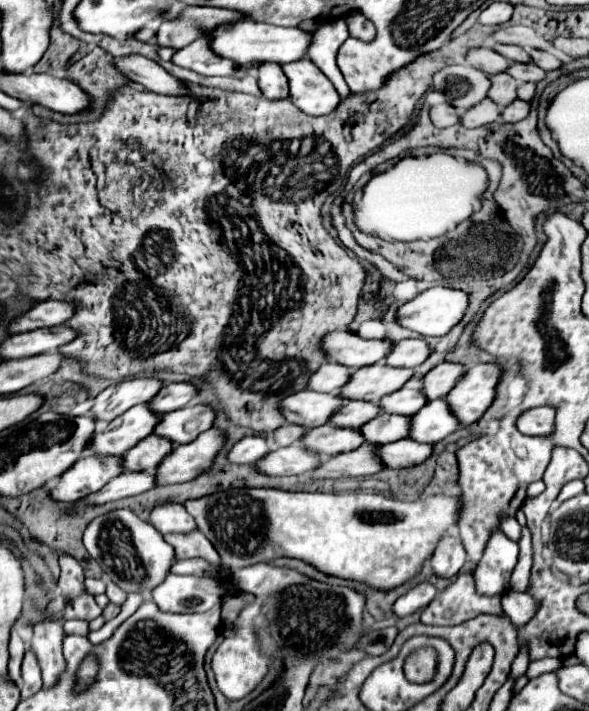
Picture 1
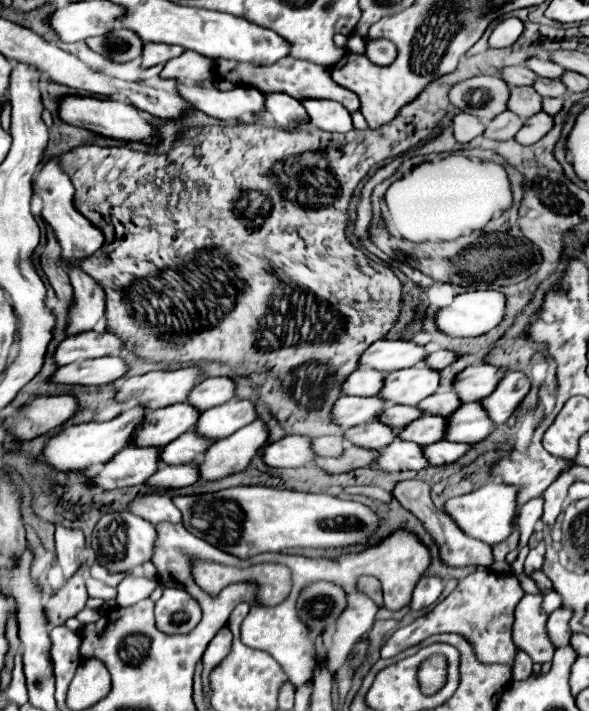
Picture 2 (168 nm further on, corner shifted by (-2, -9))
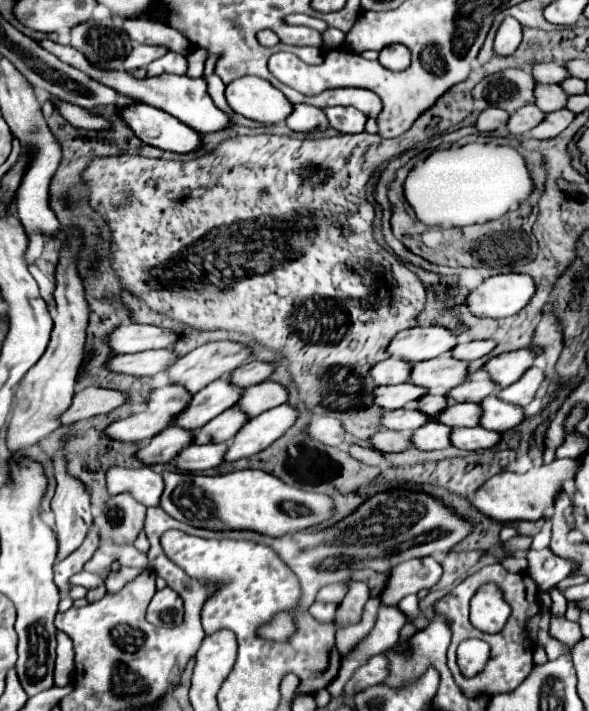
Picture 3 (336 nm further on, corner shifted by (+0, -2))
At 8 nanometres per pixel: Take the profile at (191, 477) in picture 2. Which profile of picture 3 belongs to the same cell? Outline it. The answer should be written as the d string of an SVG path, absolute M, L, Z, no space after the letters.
M205 443L205 445L189 445L179 453L175 463L185 471L205 471L219 467L227 453L227 443Z

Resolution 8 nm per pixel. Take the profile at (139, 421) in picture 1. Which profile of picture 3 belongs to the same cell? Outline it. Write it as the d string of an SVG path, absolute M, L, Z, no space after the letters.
M217 379L193 395L189 407L181 413L181 417L175 419L173 425L183 429L201 429L207 421L211 421L225 409L237 405L241 393L245 393L245 389L233 385L231 379Z

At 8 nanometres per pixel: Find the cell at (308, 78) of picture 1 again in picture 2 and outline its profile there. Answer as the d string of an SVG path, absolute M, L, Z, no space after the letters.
M307 98L307 100L299 100L299 102L307 110L309 122L321 130L349 132L353 128L349 112L341 104L335 104L333 100L311 100L311 98Z

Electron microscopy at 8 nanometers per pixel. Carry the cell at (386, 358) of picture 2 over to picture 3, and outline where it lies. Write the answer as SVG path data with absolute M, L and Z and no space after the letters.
M413 327L395 335L389 345L389 355L401 357L409 363L435 359L439 355L449 353L457 345L457 331L447 327Z

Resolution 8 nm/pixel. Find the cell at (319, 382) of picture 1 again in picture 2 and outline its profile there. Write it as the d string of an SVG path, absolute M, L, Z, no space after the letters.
M357 368L343 380L343 396L375 396L381 390L385 374L371 368Z

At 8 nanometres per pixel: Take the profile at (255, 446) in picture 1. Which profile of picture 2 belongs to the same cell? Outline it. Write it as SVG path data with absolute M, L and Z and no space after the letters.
M283 436L279 442L267 444L263 448L263 462L271 468L297 468L311 464L315 454L309 448L309 438L303 436Z

